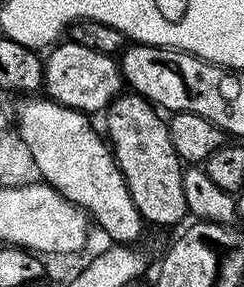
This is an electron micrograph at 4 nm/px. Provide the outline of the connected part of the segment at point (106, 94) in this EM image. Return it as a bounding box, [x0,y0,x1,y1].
[42,39,124,115]

